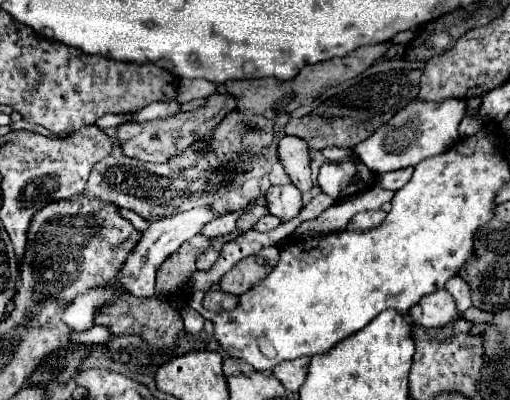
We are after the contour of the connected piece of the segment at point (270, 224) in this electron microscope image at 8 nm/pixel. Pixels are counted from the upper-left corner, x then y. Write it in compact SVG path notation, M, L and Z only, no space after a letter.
M266 214L266 216L262 216L262 218L252 226L252 230L258 230L258 232L270 232L270 230L274 230L280 222L282 222L280 218L276 218L276 216L272 216L272 214Z

